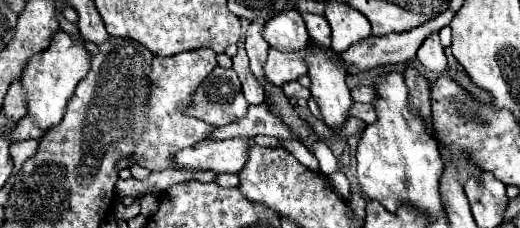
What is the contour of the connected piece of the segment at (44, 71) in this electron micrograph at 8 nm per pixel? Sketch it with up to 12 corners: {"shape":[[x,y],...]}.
{"shape":[[64,31],[34,55],[22,87],[50,131],[88,73],[88,51]]}

